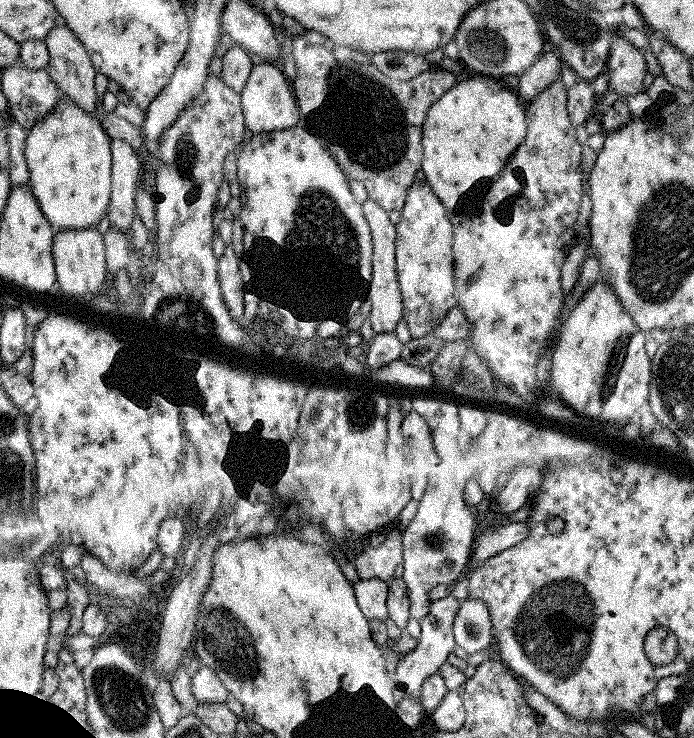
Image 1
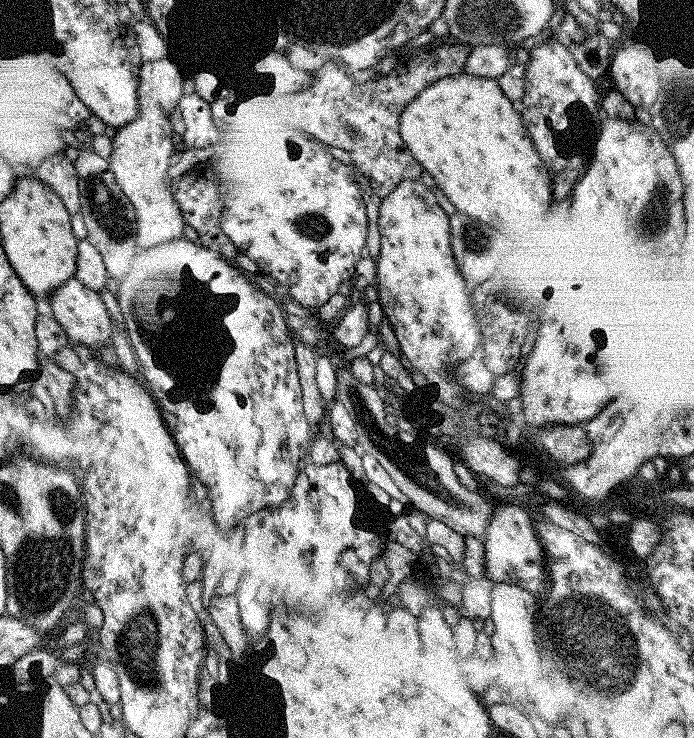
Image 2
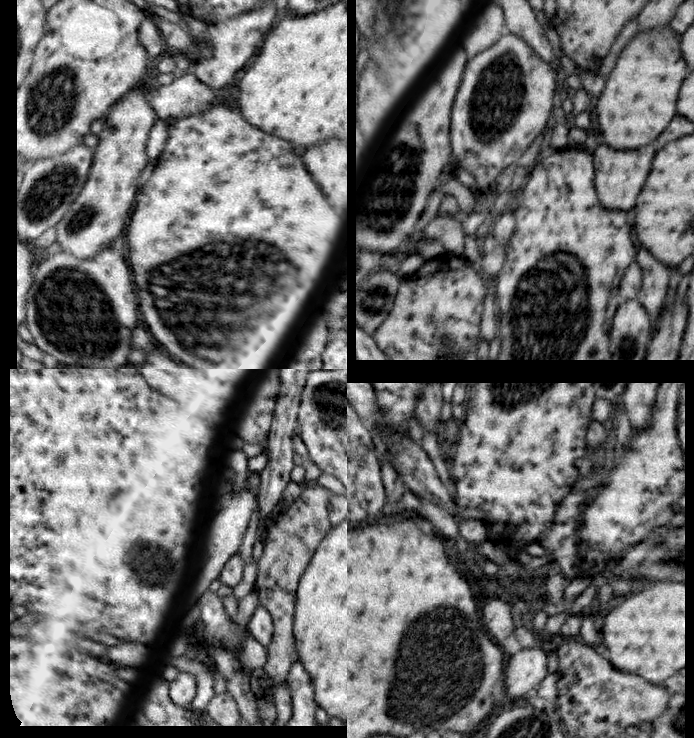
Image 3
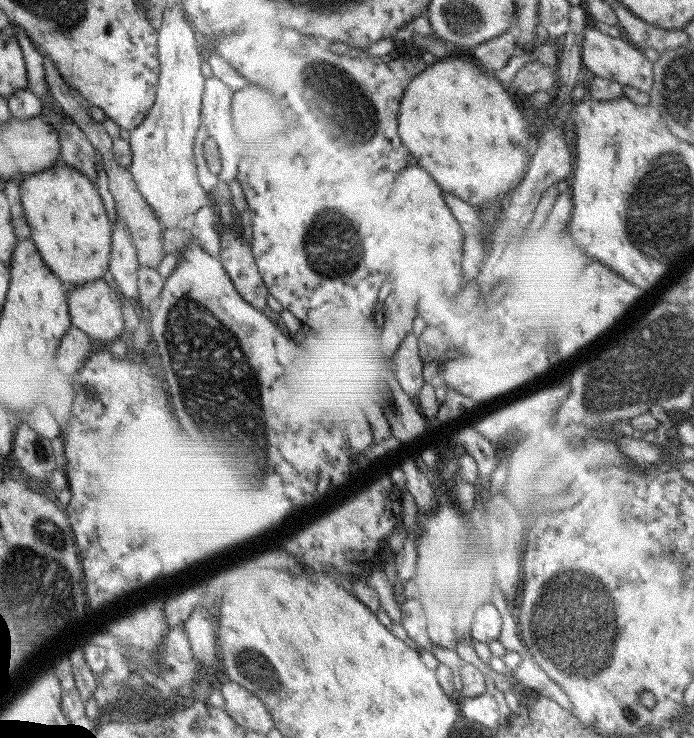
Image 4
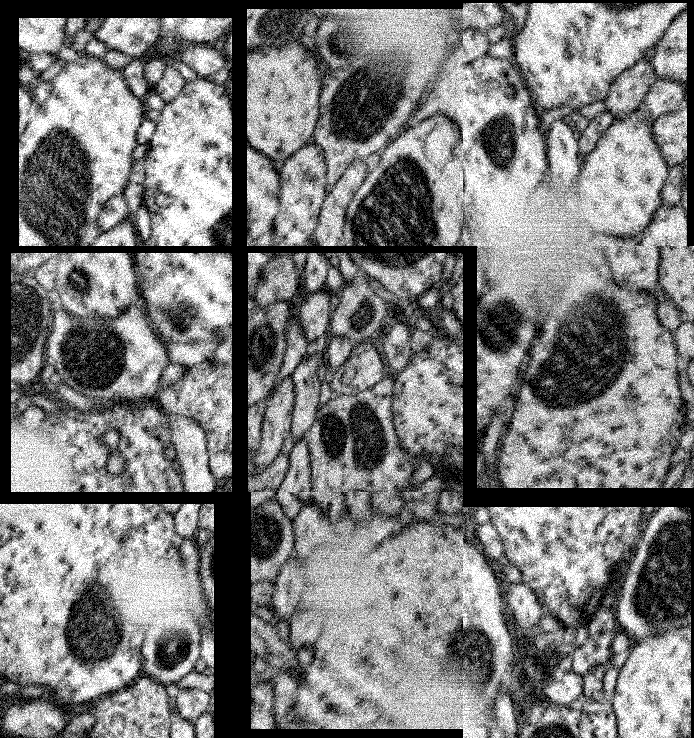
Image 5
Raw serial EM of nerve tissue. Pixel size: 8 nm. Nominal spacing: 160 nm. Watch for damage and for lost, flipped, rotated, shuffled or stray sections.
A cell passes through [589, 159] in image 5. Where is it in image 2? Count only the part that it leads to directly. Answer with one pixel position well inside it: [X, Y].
[37, 236]

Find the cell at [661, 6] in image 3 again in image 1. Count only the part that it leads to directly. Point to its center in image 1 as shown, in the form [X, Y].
[70, 67]

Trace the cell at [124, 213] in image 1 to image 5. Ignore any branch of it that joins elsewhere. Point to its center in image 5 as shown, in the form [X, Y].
[560, 148]

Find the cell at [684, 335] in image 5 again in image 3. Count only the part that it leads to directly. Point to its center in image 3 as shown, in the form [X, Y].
[653, 279]

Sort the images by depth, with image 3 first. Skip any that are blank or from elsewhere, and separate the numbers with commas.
3, 5, 1, 4, 2

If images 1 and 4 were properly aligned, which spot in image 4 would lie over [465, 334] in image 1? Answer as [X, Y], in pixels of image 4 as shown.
[474, 294]

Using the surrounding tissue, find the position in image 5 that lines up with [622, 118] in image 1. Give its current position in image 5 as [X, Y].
[123, 92]

